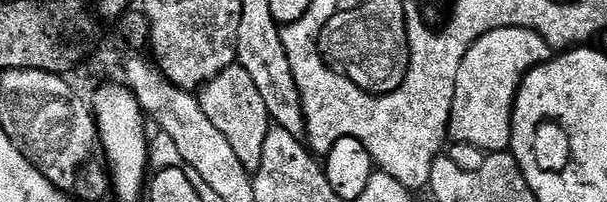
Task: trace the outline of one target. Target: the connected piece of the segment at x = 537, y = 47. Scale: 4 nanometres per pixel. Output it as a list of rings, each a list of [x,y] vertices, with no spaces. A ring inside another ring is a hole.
[[[501,27],[482,35],[465,53],[453,93],[451,120],[447,126],[456,143],[468,143],[486,153],[507,151],[511,146],[511,118],[521,81],[537,65],[553,58],[553,48],[536,31]]]

